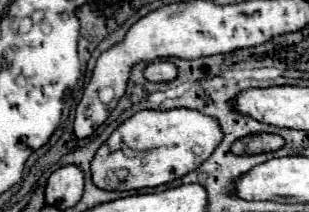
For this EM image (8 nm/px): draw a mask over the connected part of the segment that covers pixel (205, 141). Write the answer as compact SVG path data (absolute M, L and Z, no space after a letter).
M176 108L176 110L142 110L136 112L132 118L128 118L124 124L120 124L110 138L98 148L90 172L92 172L92 182L94 186L102 190L140 190L140 188L154 188L160 184L168 184L176 178L182 178L184 174L196 170L220 144L222 140L222 130L218 122L210 116L204 116L196 110L186 110L186 108Z

